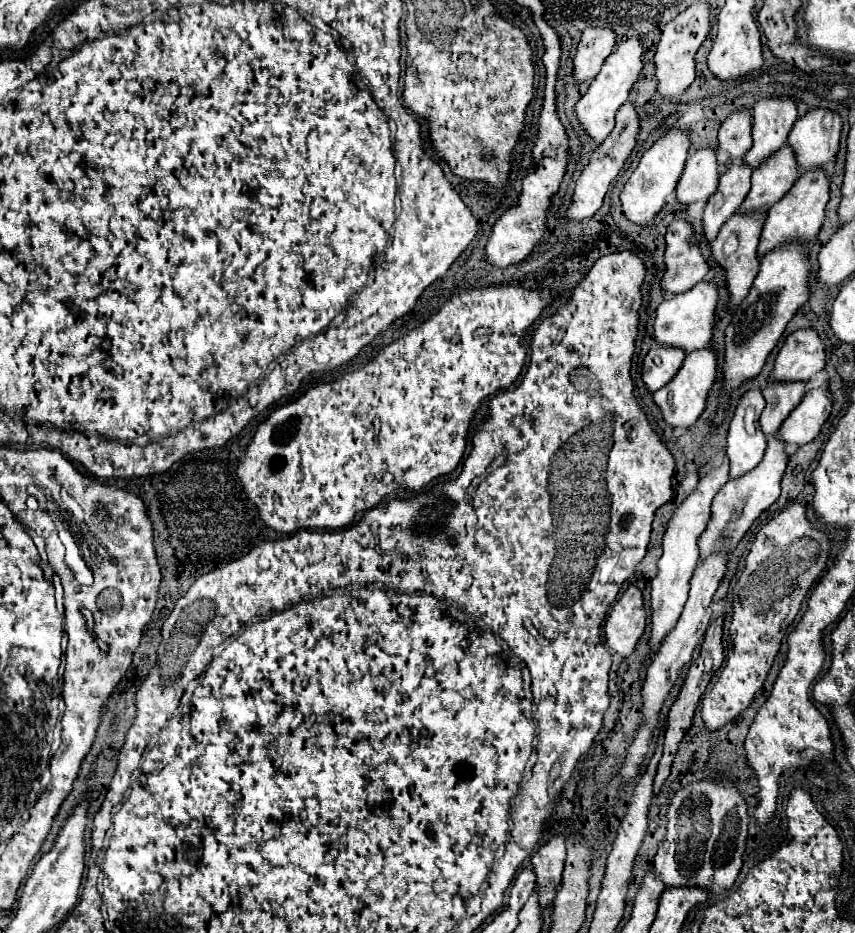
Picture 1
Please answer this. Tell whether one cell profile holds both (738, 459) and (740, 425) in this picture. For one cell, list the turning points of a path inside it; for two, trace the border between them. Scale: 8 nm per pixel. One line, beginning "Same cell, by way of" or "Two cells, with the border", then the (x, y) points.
Same cell, by way of (735, 442)

